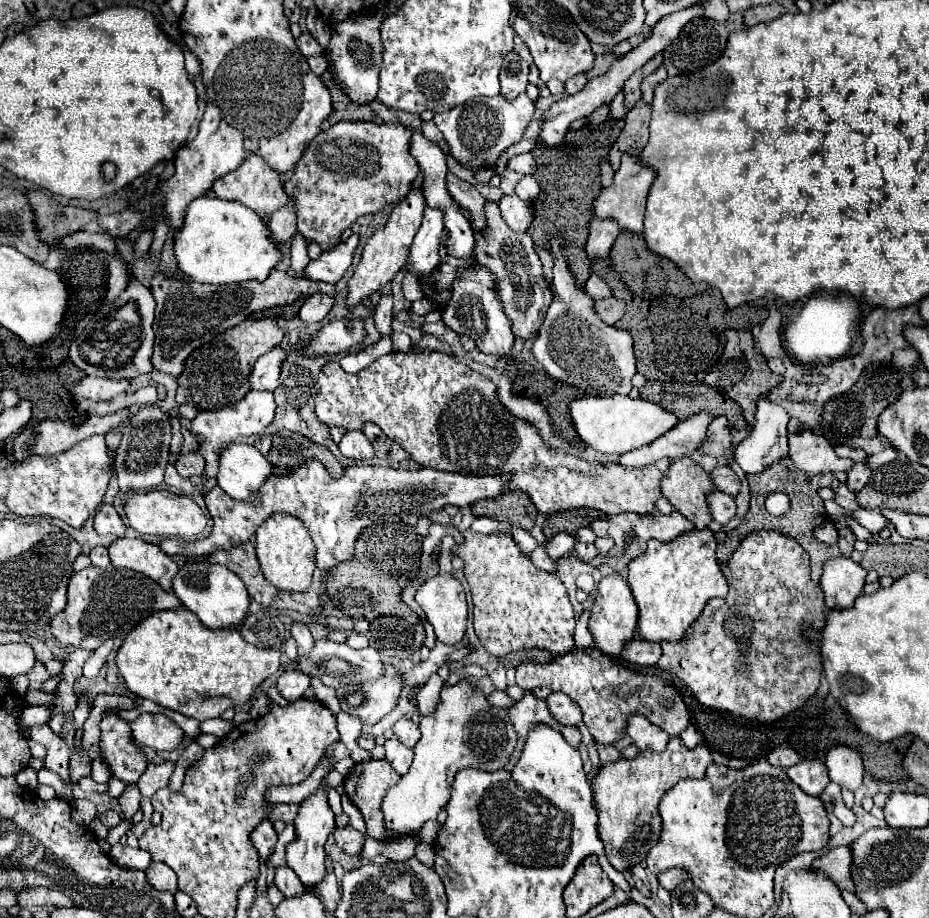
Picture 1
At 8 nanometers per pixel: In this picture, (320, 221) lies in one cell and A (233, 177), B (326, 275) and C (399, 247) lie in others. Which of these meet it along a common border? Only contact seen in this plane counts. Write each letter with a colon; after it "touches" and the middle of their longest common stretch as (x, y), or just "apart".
A: touches (285, 192)
B: touches (332, 246)
C: touches (403, 199)

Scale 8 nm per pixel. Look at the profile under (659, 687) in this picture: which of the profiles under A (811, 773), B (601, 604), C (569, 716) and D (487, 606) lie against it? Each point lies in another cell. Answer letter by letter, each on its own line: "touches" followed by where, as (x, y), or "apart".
A: apart
B: touches (603, 653)
C: touches (572, 699)
D: touches (566, 654)

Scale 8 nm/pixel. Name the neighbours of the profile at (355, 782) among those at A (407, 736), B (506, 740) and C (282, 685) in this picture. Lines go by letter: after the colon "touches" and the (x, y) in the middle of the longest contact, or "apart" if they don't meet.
A: apart
B: touches (382, 810)
C: apart

